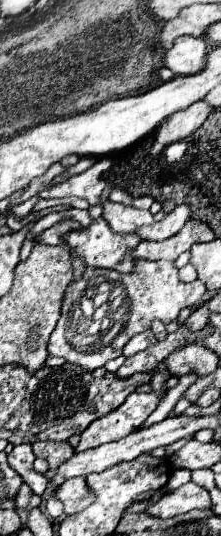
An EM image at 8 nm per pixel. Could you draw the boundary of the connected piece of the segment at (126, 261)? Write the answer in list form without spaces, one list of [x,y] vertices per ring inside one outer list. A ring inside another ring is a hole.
[[[97,217],[89,227],[67,233],[63,241],[87,267],[107,267],[119,273],[131,273],[131,249],[135,249],[141,239],[135,233],[113,233],[107,221],[103,217]]]

